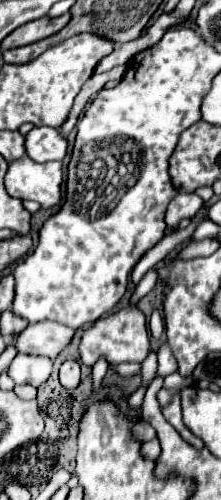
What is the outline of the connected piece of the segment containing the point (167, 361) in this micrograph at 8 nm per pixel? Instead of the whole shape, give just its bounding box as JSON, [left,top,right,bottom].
[157,341,177,377]

